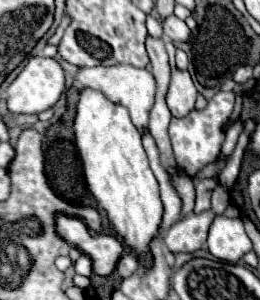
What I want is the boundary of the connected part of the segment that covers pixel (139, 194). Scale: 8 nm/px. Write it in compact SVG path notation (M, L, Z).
M82 88L72 130L90 194L106 210L110 226L124 242L136 254L148 258L148 242L158 234L162 220L162 202L158 182L142 148L140 132L134 128L128 110L110 102L100 90Z

